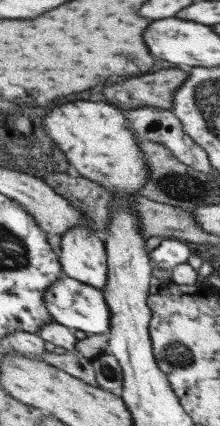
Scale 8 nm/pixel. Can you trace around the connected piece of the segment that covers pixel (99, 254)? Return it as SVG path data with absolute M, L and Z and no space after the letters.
M70 227L61 235L63 272L74 280L103 290L107 281L107 250L101 234L86 227Z

